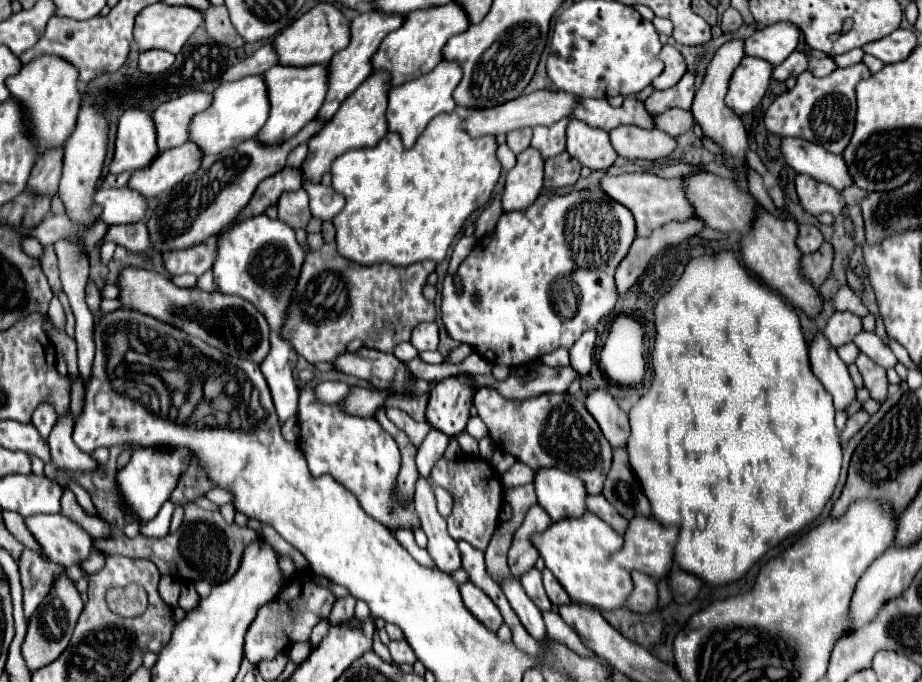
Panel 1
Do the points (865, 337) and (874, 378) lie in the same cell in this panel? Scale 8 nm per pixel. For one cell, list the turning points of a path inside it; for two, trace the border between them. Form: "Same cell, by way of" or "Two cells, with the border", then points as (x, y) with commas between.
Two cells, with the border (860, 352), (864, 352), (867, 356), (869, 356), (869, 358), (872, 358), (877, 364), (880, 364), (883, 368), (886, 369)

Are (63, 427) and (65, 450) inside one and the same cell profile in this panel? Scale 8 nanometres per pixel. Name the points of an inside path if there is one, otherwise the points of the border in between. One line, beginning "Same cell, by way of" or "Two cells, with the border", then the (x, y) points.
Same cell, by way of (66, 439)

